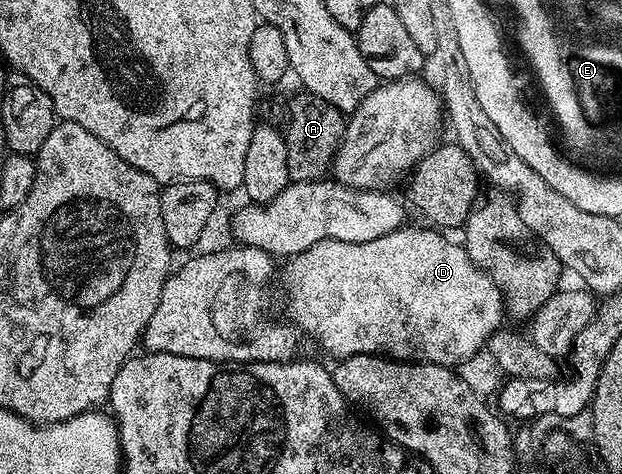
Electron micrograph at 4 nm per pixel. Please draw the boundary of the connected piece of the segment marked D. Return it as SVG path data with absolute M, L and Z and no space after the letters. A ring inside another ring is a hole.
M404 227L394 229L379 239L369 239L365 243L345 243L344 241L322 241L305 251L296 253L286 262L287 270L283 273L283 285L287 288L287 309L291 312L290 320L300 334L312 337L331 359L352 357L358 353L373 353L390 355L396 361L426 361L429 365L445 365L458 367L469 359L475 352L484 348L490 336L504 324L505 302L503 293L495 280L485 270L477 268L473 259L464 251L462 244L450 241L450 236L444 235L438 228L410 229Z

